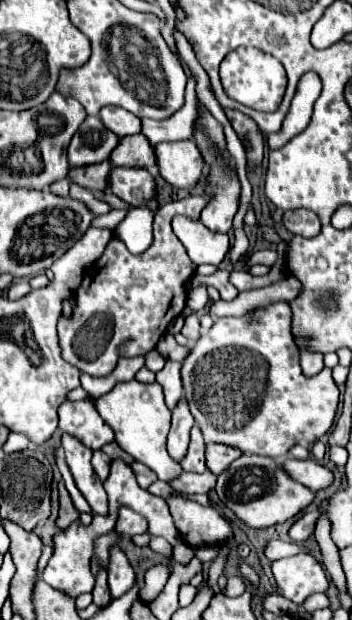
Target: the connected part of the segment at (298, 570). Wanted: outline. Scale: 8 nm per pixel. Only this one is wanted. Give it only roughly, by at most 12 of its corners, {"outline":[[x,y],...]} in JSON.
{"outline":[[309,553],[273,563],[283,595],[295,603],[331,581]]}

